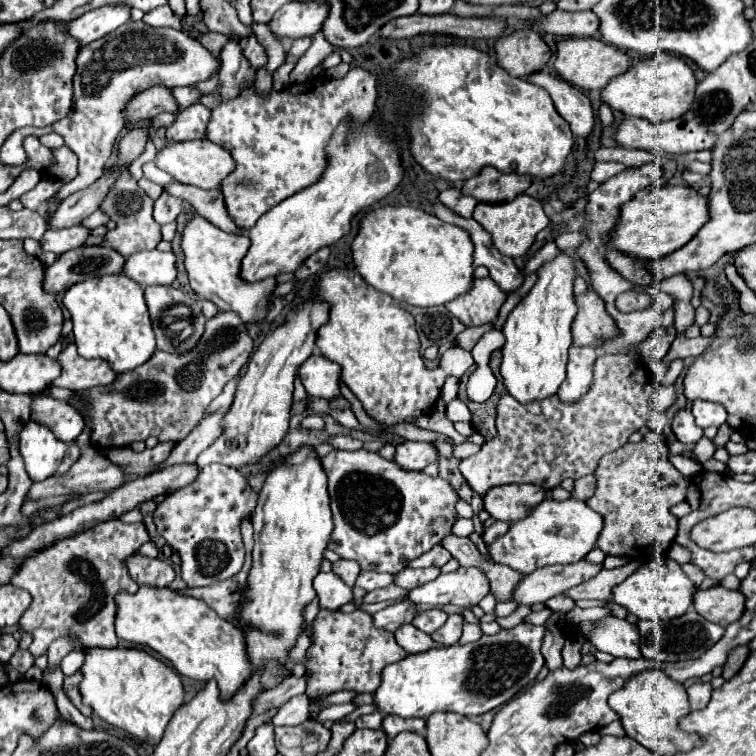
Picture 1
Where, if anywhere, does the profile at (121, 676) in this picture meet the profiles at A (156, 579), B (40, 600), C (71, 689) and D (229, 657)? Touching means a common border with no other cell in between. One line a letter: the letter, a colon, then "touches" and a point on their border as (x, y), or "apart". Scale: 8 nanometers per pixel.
A: apart
B: touches (102, 647)
C: touches (80, 694)
D: touches (169, 664)

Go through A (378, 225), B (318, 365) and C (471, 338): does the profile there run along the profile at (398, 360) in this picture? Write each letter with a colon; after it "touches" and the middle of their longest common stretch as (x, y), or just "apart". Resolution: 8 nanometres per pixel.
A: touches (379, 290)
B: touches (331, 361)
C: touches (461, 347)

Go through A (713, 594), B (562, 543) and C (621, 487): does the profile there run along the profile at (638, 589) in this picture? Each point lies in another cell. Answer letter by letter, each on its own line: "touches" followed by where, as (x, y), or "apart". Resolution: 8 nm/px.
A: touches (692, 597)
B: apart
C: touches (653, 557)

